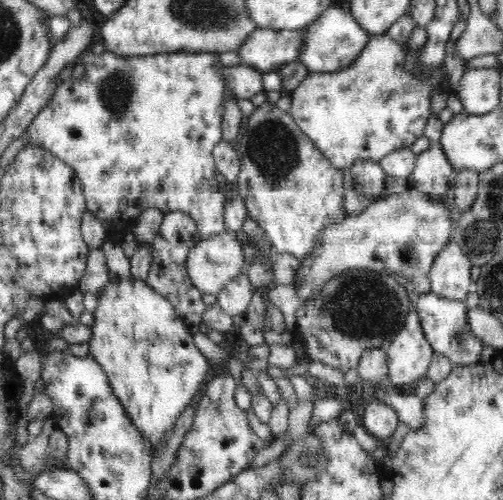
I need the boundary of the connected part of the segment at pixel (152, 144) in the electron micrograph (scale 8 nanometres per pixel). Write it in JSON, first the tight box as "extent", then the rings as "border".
{"extent":[27,49,227,238],"border":[[[92,49],[86,50],[83,56],[79,57],[85,75],[82,78],[68,78],[57,86],[53,98],[47,102],[40,114],[35,116],[32,124],[27,127],[27,138],[30,146],[41,148],[55,158],[59,158],[65,165],[70,166],[83,187],[83,196],[87,203],[87,210],[91,210],[97,219],[107,220],[109,226],[117,229],[121,226],[121,220],[131,222],[139,218],[139,213],[147,208],[158,208],[161,212],[183,211],[193,218],[201,238],[213,237],[215,234],[222,234],[225,230],[224,206],[227,201],[223,191],[219,190],[219,182],[215,179],[217,174],[213,148],[222,140],[222,122],[225,114],[223,96],[226,94],[226,83],[221,75],[221,60],[218,53],[169,53],[155,56],[143,57],[117,57],[105,49],[101,54],[93,53]]]}

